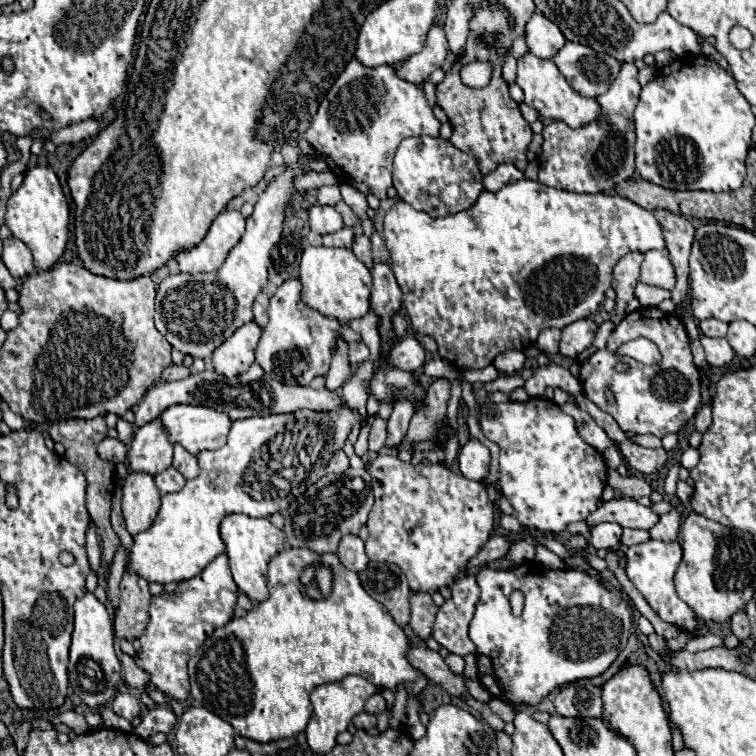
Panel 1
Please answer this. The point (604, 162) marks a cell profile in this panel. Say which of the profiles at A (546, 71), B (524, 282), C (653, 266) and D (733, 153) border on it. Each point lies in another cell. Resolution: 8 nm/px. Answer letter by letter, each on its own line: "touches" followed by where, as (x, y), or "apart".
A: touches (580, 125)
B: touches (573, 191)
C: apart
D: touches (635, 131)

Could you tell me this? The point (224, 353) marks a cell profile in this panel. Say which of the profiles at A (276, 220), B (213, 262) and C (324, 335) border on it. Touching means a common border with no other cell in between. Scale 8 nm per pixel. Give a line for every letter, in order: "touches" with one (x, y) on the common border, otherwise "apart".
A: touches (229, 336)
B: apart
C: touches (257, 344)

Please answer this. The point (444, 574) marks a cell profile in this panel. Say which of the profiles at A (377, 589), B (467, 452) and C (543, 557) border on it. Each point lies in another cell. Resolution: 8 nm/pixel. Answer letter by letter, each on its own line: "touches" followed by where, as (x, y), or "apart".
A: touches (400, 570)
B: touches (466, 476)
C: apart

